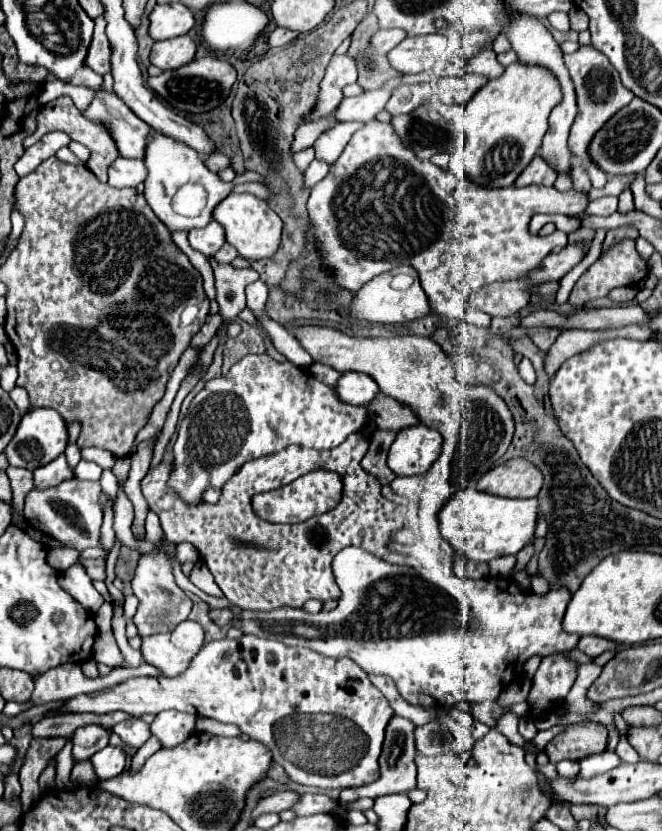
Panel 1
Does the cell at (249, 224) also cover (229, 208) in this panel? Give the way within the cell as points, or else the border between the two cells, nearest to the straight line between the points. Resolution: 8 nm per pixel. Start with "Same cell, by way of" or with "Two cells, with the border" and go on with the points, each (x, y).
Same cell, by way of (239, 214)

